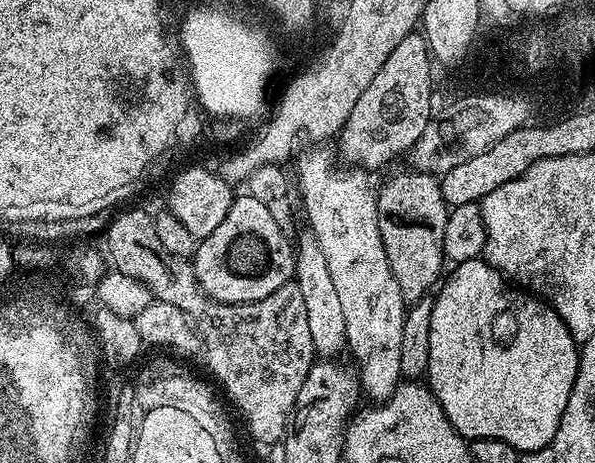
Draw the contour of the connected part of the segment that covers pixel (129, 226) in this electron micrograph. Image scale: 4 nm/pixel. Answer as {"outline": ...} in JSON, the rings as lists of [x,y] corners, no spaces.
{"outline":[[[129,209],[112,218],[108,229],[103,234],[105,245],[109,248],[108,260],[113,260],[112,268],[123,275],[131,275],[131,279],[139,279],[149,289],[156,300],[163,303],[175,303],[179,311],[189,316],[195,326],[200,348],[205,348],[205,361],[211,372],[217,376],[219,384],[225,388],[227,396],[233,400],[235,408],[241,412],[249,433],[264,447],[273,447],[285,436],[289,427],[289,418],[295,409],[295,399],[299,399],[299,387],[303,387],[303,379],[307,379],[307,371],[311,371],[315,360],[311,330],[307,323],[307,307],[303,303],[303,294],[296,283],[279,287],[279,291],[271,291],[267,299],[248,301],[242,305],[228,305],[222,301],[212,301],[199,287],[199,279],[193,270],[192,260],[169,254],[159,243],[156,223],[152,212],[144,213],[141,209]]]}

